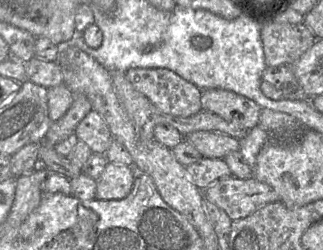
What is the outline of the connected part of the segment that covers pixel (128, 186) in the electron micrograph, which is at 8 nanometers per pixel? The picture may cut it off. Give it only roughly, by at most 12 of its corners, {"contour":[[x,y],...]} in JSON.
{"contour":[[108,162],[96,180],[96,199],[120,200],[136,171]]}

